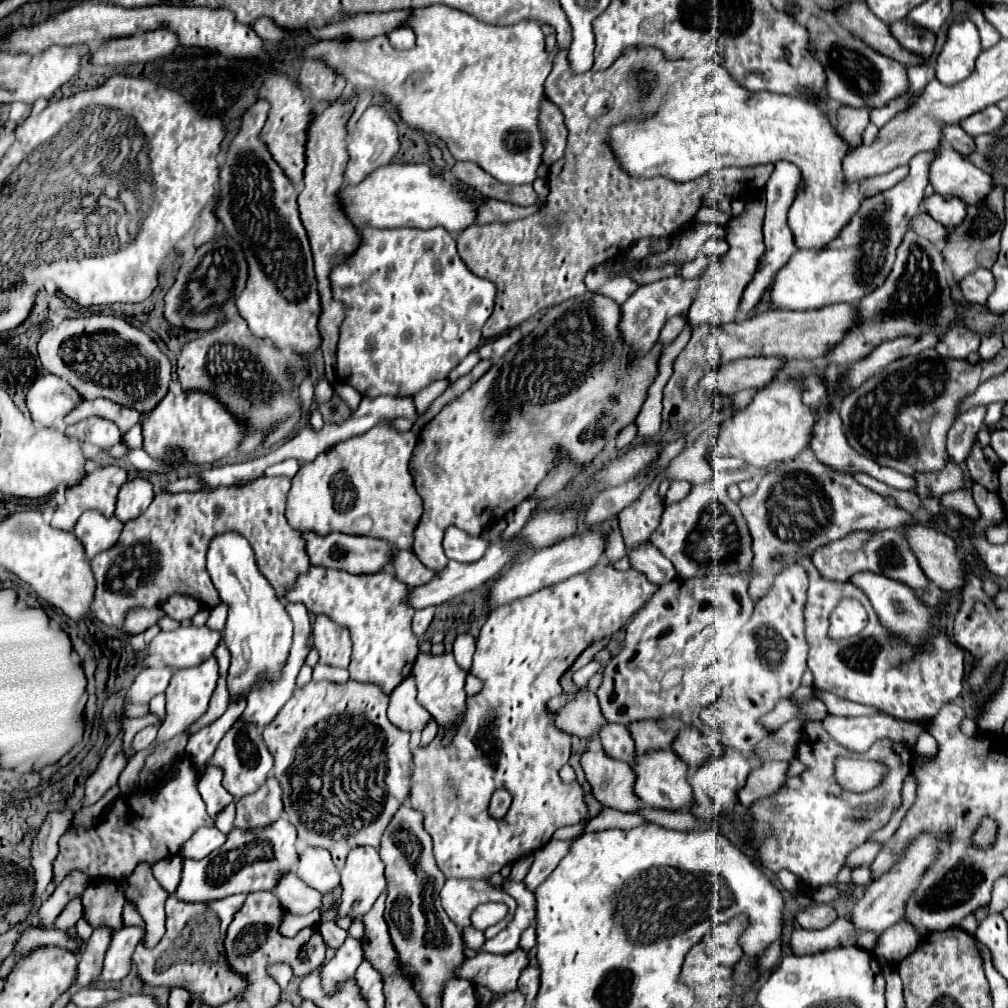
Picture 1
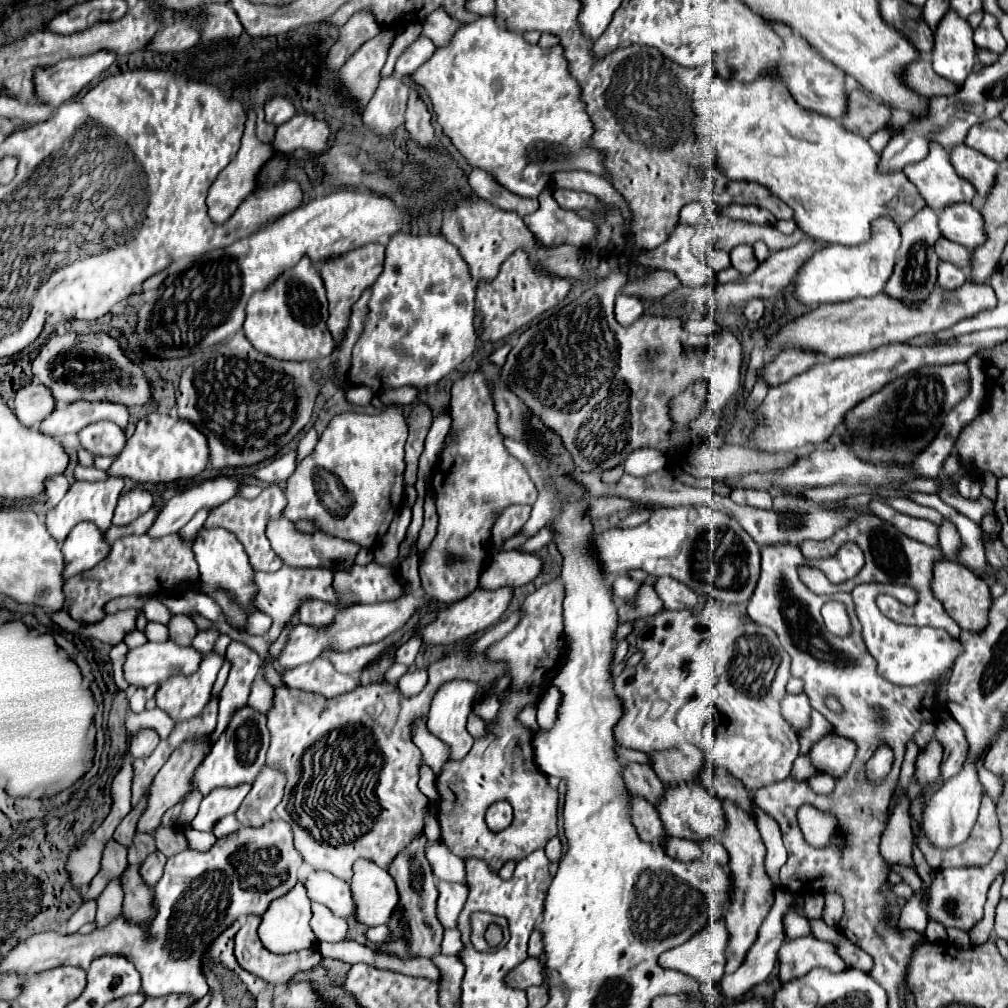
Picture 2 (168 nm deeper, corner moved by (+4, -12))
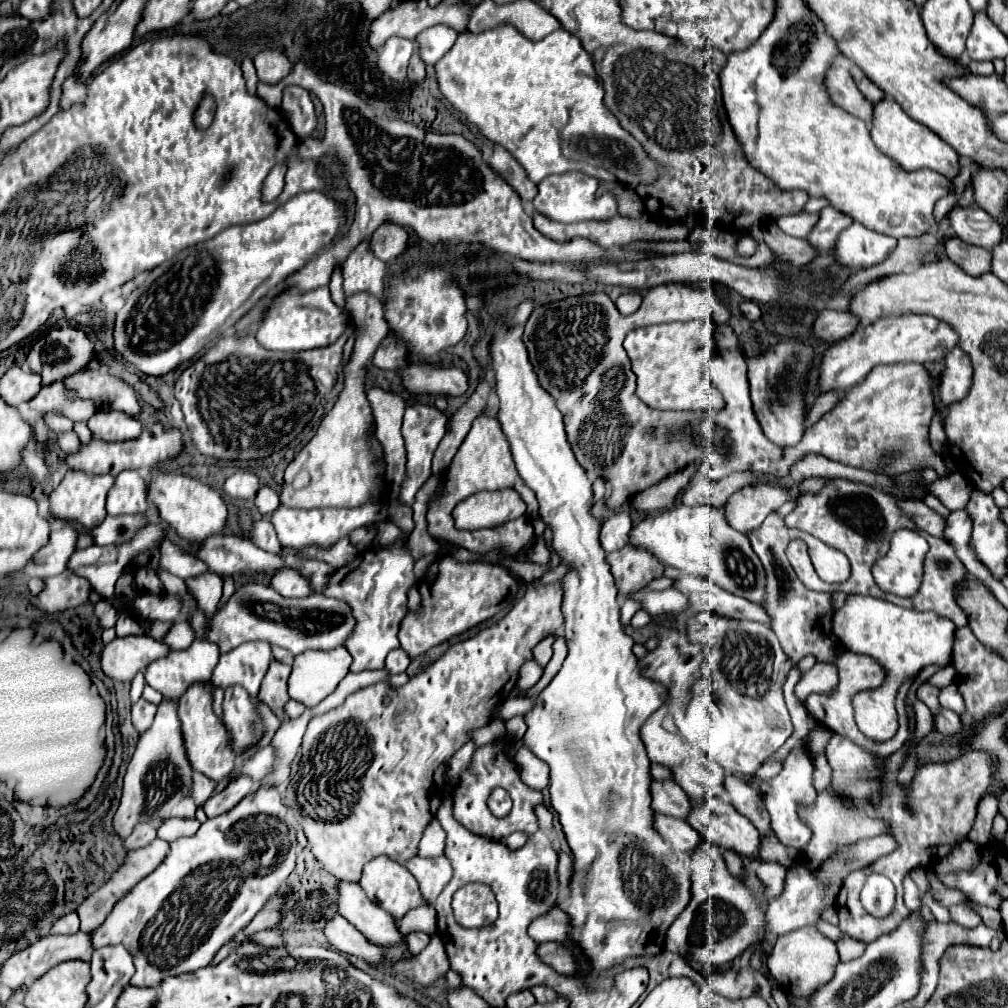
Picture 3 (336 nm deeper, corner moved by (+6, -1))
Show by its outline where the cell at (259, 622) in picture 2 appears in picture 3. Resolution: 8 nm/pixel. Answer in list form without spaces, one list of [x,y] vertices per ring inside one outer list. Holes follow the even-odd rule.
[[[168,540],[162,544],[162,560],[160,564],[174,576],[186,580],[188,576],[198,576],[200,572],[208,570],[206,564],[202,564],[198,558],[194,560],[192,556],[186,556],[182,552],[176,552],[174,544],[170,544]]]

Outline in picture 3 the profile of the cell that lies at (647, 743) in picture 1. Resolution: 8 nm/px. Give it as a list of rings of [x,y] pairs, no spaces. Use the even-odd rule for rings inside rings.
[[[706,756],[692,758],[686,764],[674,768],[672,772],[674,772],[676,784],[680,784],[682,790],[688,794],[688,798],[696,804],[710,798],[720,798],[726,794],[726,788],[724,788],[726,770],[718,762]]]

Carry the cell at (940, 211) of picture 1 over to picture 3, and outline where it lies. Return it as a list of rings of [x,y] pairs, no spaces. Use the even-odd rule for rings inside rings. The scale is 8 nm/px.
[[[954,208],[950,212],[954,234],[966,244],[994,248],[1004,240],[1002,226],[982,208]]]

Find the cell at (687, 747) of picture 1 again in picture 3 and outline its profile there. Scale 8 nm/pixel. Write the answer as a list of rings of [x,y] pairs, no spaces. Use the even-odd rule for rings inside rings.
[[[734,775],[726,777],[724,786],[732,804],[758,828],[758,832],[770,834],[772,832],[770,816],[764,808],[764,800],[762,800],[760,792],[756,792],[755,788]]]

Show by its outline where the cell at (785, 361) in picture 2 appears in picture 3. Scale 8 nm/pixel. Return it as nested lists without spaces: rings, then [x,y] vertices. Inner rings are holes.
[[[822,310],[814,322],[814,334],[826,342],[838,342],[858,328],[858,316],[848,310]]]

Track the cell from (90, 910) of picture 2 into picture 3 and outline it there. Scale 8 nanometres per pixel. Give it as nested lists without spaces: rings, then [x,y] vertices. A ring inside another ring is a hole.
[[[70,912],[70,914],[66,914],[64,918],[60,918],[60,920],[52,926],[50,934],[76,934],[76,932],[78,932],[78,926],[80,926],[78,914],[76,914],[76,912]]]

